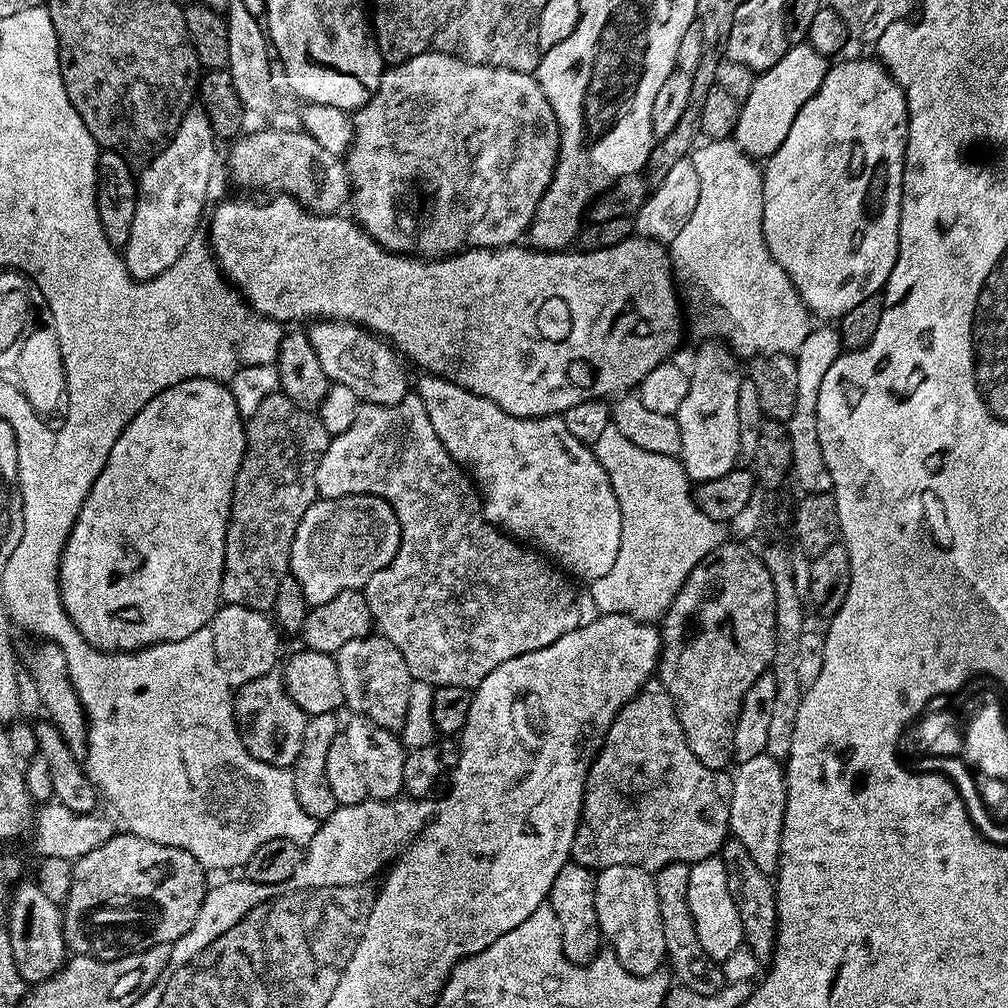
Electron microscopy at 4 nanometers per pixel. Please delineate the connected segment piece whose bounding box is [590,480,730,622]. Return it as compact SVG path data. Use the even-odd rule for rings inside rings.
M616 480L612 483L612 489L618 498L618 506L622 510L622 542L618 546L618 559L614 562L614 566L608 573L602 574L602 578L591 581L590 591L596 603L596 608L602 614L613 612L623 616L632 616L635 620L641 622L654 622L663 617L664 613L668 611L669 606L672 605L672 599L678 594L681 586L684 585L684 579L688 577L690 570L694 570L694 566L703 556L710 554L719 544L725 543L729 539L729 529L726 527L725 521L709 518L696 504L691 491L674 490L672 480Z

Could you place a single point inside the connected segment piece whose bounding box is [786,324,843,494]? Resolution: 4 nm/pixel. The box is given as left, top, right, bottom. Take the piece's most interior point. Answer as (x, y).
(822, 346)

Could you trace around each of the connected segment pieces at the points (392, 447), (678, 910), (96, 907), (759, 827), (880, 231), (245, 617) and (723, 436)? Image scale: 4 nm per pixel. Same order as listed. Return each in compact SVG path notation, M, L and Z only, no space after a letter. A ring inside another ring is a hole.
M409 394L402 398L394 406L378 406L377 404L361 403L354 416L354 422L337 436L331 437L326 446L326 454L322 454L322 462L318 462L314 474L316 483L316 495L320 498L338 498L339 496L353 496L354 494L366 494L382 498L394 510L394 514L400 523L400 545L394 554L394 558L382 570L378 570L366 582L362 589L362 600L368 604L368 612L376 619L376 624L382 635L402 654L406 662L408 672L413 680L421 680L436 688L442 686L462 686L469 690L475 689L481 684L502 662L510 662L510 658L518 658L527 652L542 650L562 634L572 632L578 626L576 615L577 589L572 589L569 577L563 571L557 570L541 553L529 550L525 545L515 541L510 536L504 535L499 528L490 524L484 516L482 501L471 479L466 475L463 468L453 460L452 455L442 446L438 434L434 434L434 426L430 426L430 414L426 414L426 406L422 406L422 398L419 394Z
M682 862L667 864L655 869L654 879L656 893L658 894L658 914L662 914L662 930L666 938L666 960L676 971L676 976L681 985L697 990L712 990L718 984L717 965L706 954L694 926L694 918L690 914L688 905L688 887L690 886L690 867Z
M114 835L102 842L98 850L90 850L90 854L73 863L70 894L62 905L64 940L75 955L93 956L99 960L117 960L155 944L173 945L191 930L194 918L198 918L204 894L210 887L209 881L204 881L204 875L204 865L186 850L150 842L141 836Z
M772 754L755 756L749 760L739 761L740 769L732 776L732 797L728 806L728 826L731 835L746 846L750 858L754 858L764 872L775 873L776 864L780 861L780 835L784 821L784 769L781 761L776 761Z
M840 58L829 67L828 72L822 78L822 86L814 94L814 98L805 100L798 110L790 130L786 134L786 142L778 146L774 155L767 157L763 165L764 189L762 190L762 230L766 238L766 246L786 270L786 278L794 282L802 302L808 308L813 317L824 322L839 321L858 302L877 295L883 289L884 283L890 278L890 270L894 270L894 262L898 258L898 230L900 229L900 207L902 206L902 174L904 173L904 155L908 145L908 107L904 91L888 69L880 63L879 59L872 60L844 60Z
M224 604L215 609L210 627L214 634L216 661L222 666L222 674L226 674L229 685L239 686L254 678L262 678L262 674L277 667L276 655L280 652L282 636L269 613Z
M704 342L692 360L688 378L688 393L675 414L678 430L682 434L679 461L689 481L699 482L722 478L737 467L738 440L738 388L742 379L738 357L727 343Z

